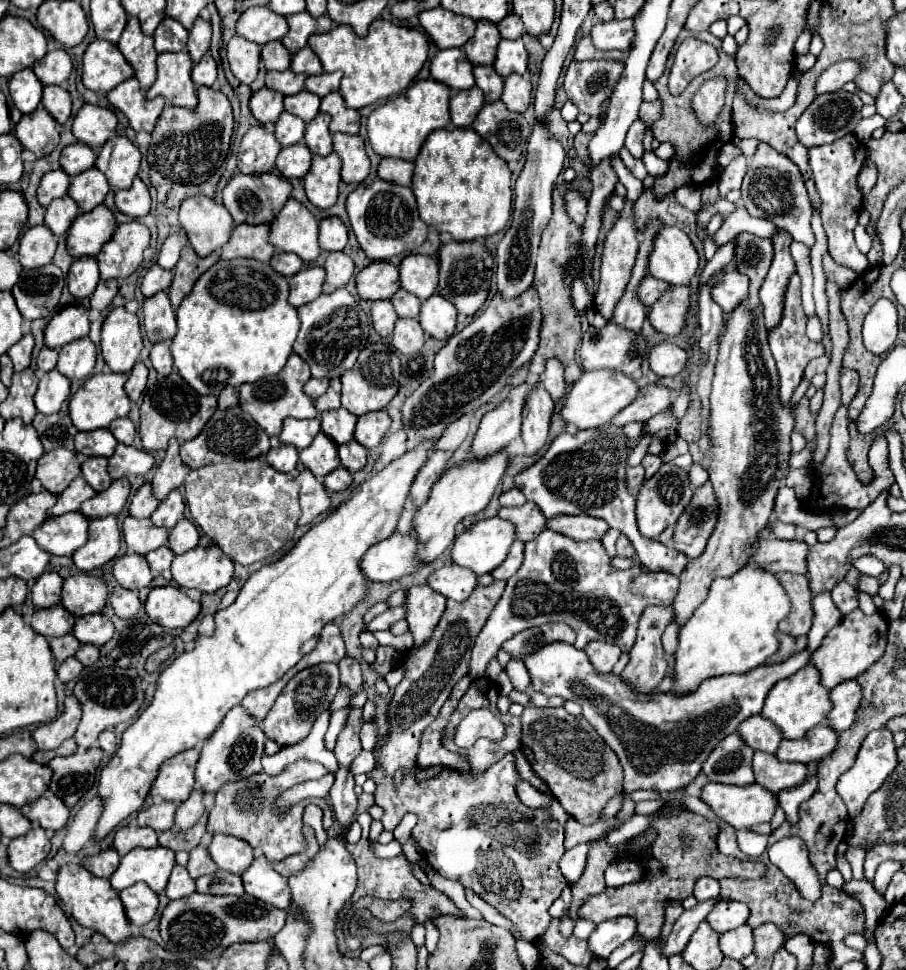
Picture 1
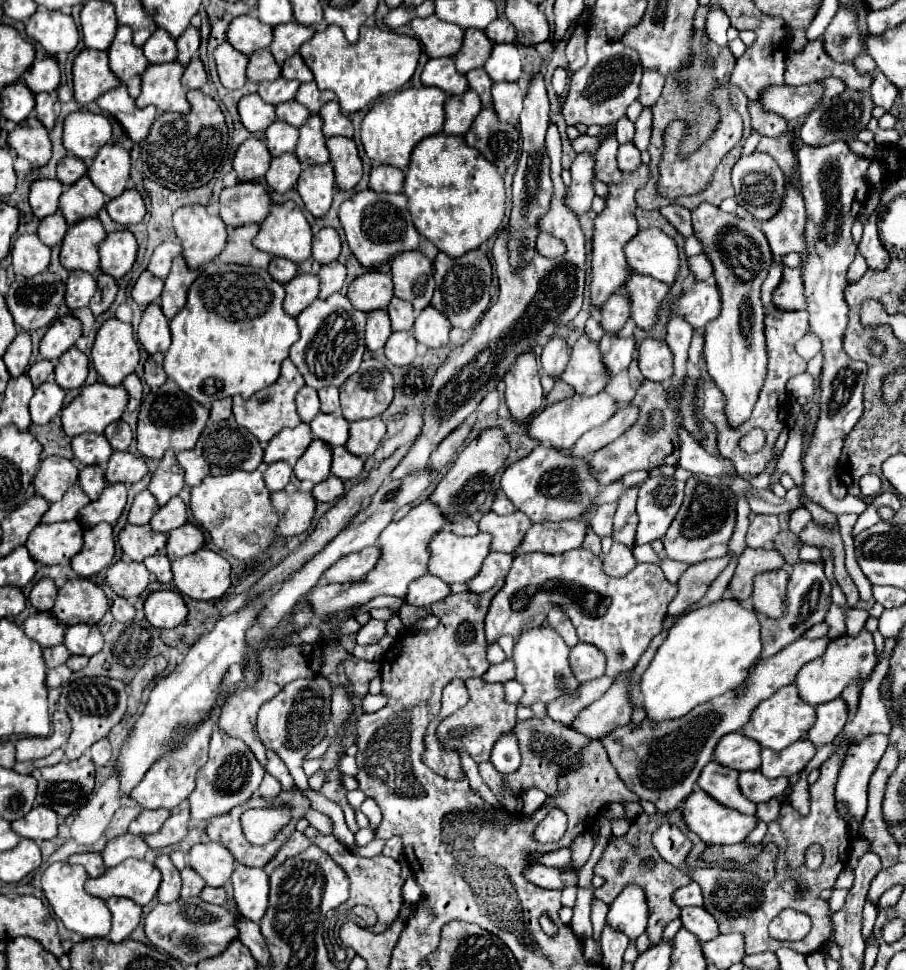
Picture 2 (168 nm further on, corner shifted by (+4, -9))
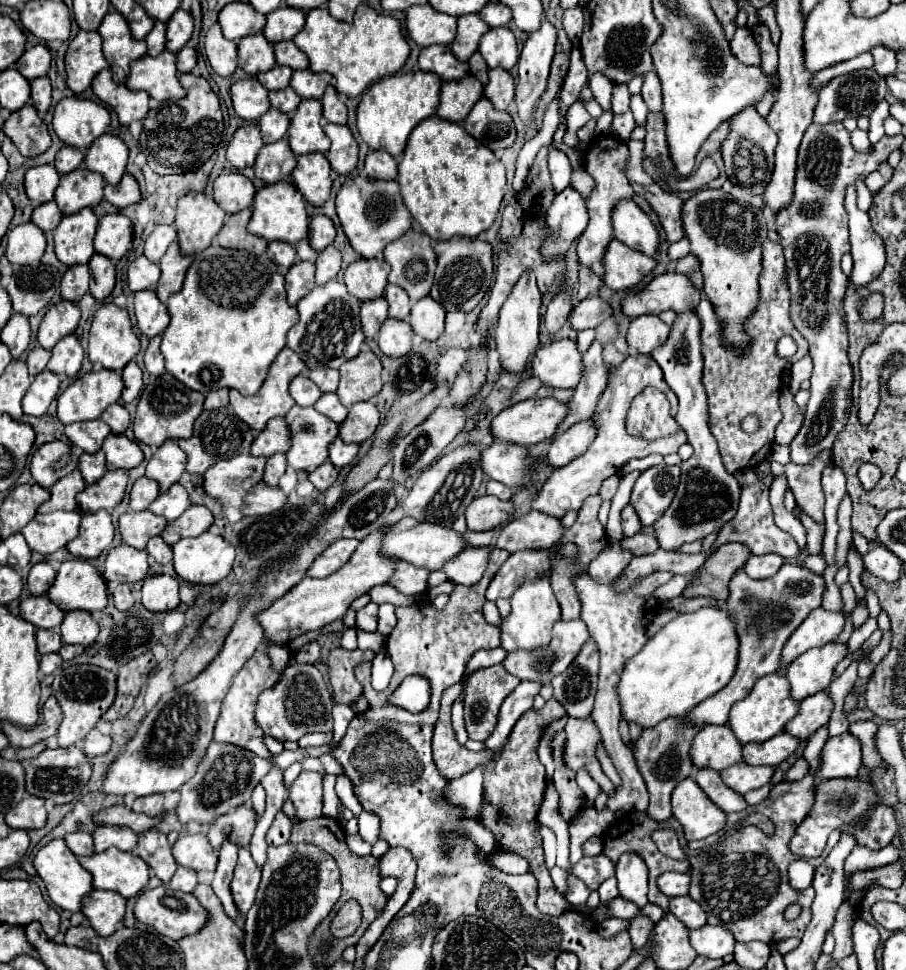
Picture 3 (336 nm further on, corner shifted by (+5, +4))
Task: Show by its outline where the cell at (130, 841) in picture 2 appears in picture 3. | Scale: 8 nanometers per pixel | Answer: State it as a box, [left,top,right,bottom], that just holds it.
[93,824,137,852]

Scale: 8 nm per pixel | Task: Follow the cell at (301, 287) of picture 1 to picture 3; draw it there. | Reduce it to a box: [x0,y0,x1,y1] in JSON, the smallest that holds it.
[285,262,315,306]

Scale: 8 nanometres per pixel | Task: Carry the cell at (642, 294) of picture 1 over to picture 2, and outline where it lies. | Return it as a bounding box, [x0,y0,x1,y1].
[600,293,632,333]

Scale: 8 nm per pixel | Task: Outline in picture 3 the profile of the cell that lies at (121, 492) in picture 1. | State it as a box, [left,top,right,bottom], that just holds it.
[79,470,127,512]

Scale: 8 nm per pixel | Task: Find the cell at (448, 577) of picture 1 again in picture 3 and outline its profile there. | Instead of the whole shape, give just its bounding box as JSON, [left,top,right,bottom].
[389,562,429,596]

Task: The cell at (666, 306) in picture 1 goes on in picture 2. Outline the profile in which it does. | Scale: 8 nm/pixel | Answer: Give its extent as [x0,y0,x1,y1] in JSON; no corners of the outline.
[624,273,670,331]

